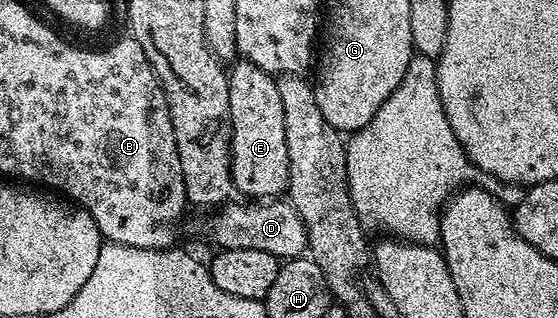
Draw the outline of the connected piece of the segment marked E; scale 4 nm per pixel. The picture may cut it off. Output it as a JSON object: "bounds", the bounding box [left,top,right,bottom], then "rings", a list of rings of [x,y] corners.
{"bounds":[227,59,289,199],"rings":[[[244,59],[232,62],[227,76],[231,99],[229,174],[233,176],[234,190],[245,199],[280,198],[289,188],[289,160],[277,77]]]}

